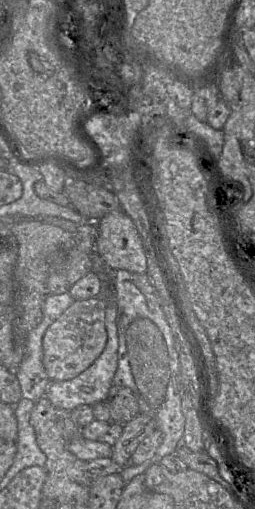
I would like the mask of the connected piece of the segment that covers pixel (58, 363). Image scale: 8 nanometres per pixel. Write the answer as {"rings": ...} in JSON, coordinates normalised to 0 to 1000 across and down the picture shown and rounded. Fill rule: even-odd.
{"rings":[[[400,582],[294,589],[180,648],[169,664],[169,719],[204,750],[278,747],[349,723],[420,674],[416,591]]]}

